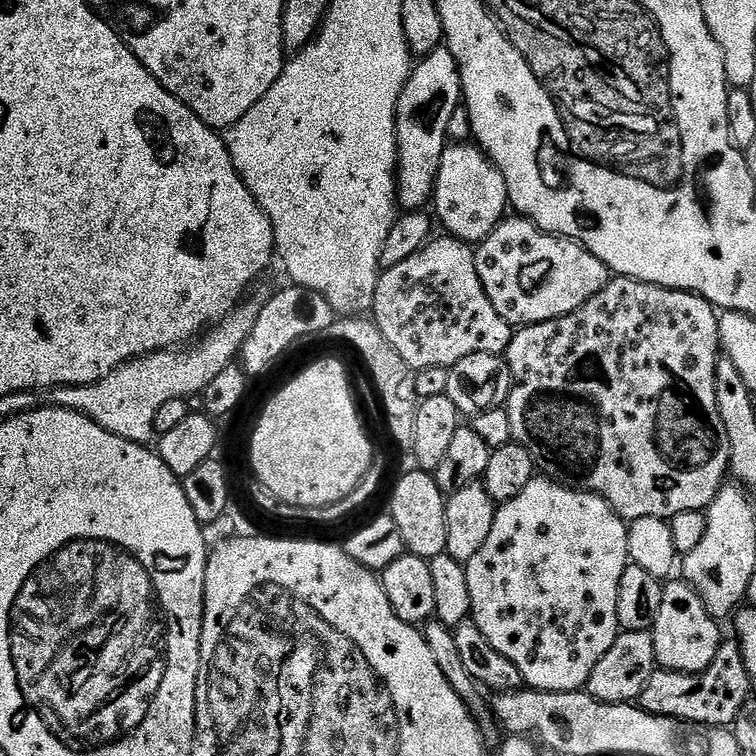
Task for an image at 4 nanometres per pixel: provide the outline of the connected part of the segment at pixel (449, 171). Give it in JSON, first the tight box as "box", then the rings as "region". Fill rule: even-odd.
{"box":[434,143,509,246],"region":[[[449,143],[436,175],[434,205],[436,216],[453,240],[478,246],[500,225],[509,211],[508,191],[502,174],[475,143]]]}

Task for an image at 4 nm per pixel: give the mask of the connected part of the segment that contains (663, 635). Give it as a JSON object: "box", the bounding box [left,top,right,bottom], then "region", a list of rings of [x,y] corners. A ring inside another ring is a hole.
{"box":[651,582,722,672],"region":[[[683,582],[664,584],[662,607],[651,633],[657,665],[675,672],[701,672],[714,662],[722,643],[717,621],[708,613],[698,594]]]}

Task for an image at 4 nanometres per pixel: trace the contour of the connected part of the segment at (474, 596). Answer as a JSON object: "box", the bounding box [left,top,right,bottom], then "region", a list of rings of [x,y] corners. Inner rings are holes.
{"box":[468,478,629,692],"region":[[[534,478],[518,498],[497,507],[490,538],[468,560],[471,623],[482,630],[482,638],[502,658],[510,658],[518,666],[529,689],[579,692],[622,631],[618,622],[618,586],[629,563],[628,524],[601,496],[578,492],[547,478]]]}

